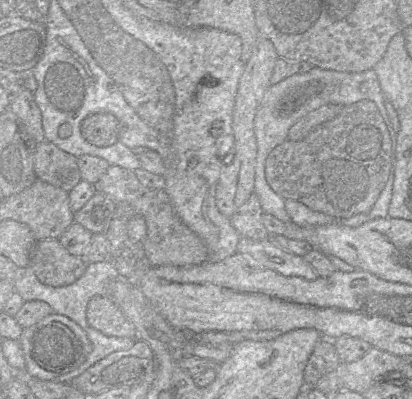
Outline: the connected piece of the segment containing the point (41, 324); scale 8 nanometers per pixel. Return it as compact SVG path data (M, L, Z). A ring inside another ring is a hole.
M54 312L23 328L18 340L25 360L25 371L40 380L56 381L59 376L80 366L92 350L85 330L69 317Z

